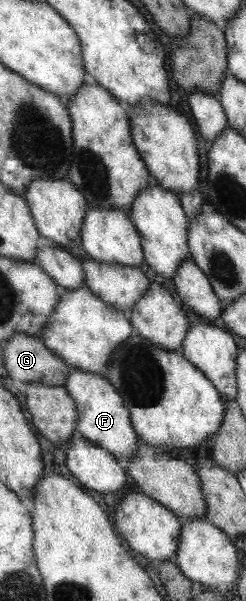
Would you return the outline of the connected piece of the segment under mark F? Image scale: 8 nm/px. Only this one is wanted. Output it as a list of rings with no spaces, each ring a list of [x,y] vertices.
[[[71,368],[63,389],[73,399],[77,409],[76,435],[92,445],[109,450],[114,457],[118,457],[118,461],[122,461],[122,465],[128,466],[138,449],[138,439],[132,430],[128,411],[124,409],[124,403],[113,385],[103,376]]]

